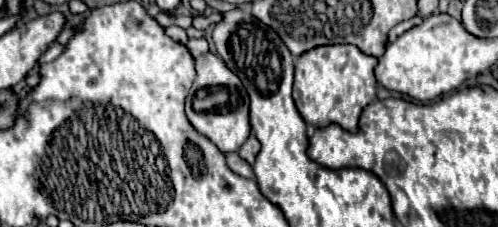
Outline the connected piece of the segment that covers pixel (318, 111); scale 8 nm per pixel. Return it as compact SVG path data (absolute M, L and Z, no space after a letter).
M334 45L334 47L316 47L306 55L296 59L294 75L294 103L308 125L328 127L330 123L340 125L342 129L356 133L360 113L376 101L376 79L374 67L378 59L362 55L358 47Z

